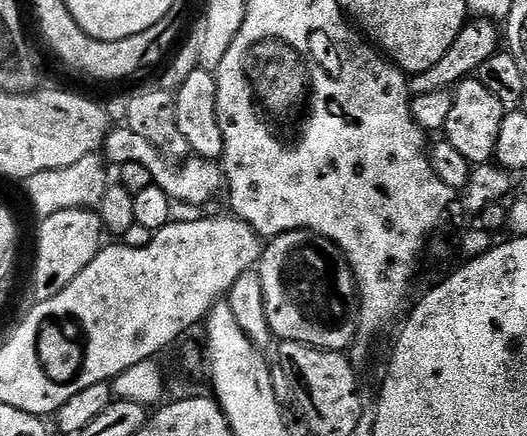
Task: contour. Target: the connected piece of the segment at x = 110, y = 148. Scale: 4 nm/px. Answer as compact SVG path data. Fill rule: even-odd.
M120 126L120 128L112 127L108 131L107 139L103 142L101 152L115 166L121 164L140 164L145 166L145 170L149 170L152 177L156 181L161 182L161 187L165 190L165 194L171 197L176 205L192 204L193 207L199 208L202 204L209 203L218 192L220 195L225 188L223 169L216 161L187 158L172 167L154 146L149 142L145 142L145 138L141 138L141 134L137 134L132 128L126 126Z

